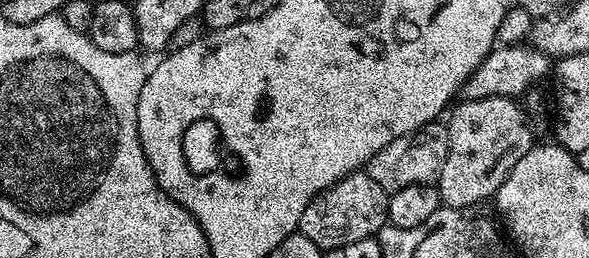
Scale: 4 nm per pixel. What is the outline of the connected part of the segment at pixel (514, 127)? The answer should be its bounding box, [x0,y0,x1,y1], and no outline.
[435,97,535,207]

